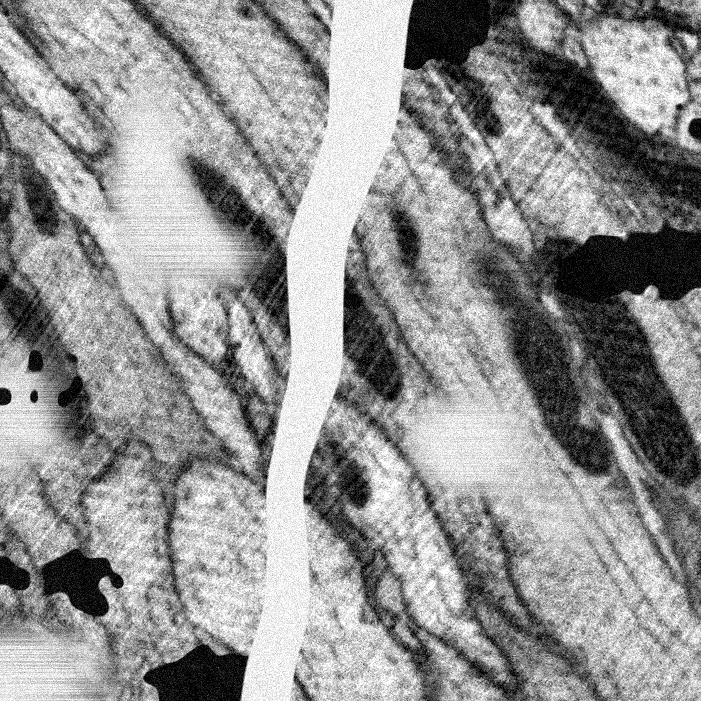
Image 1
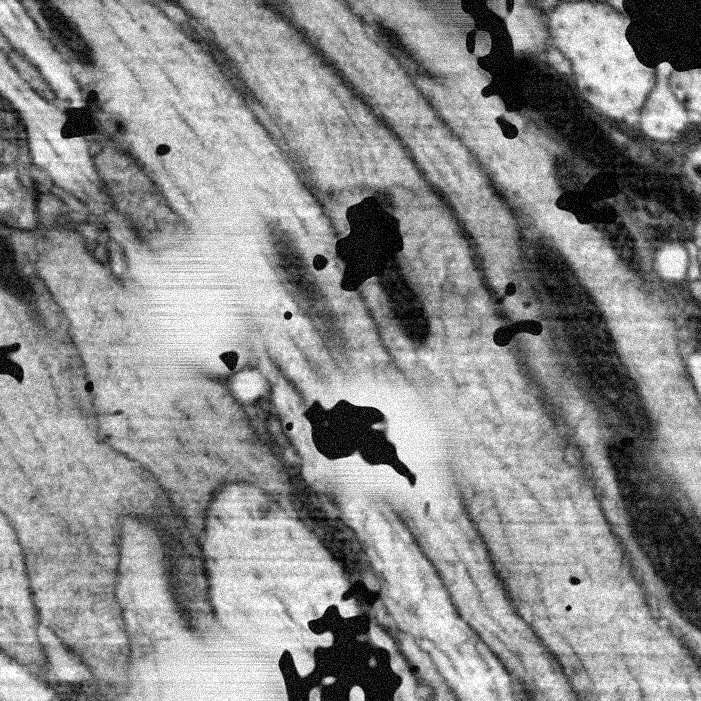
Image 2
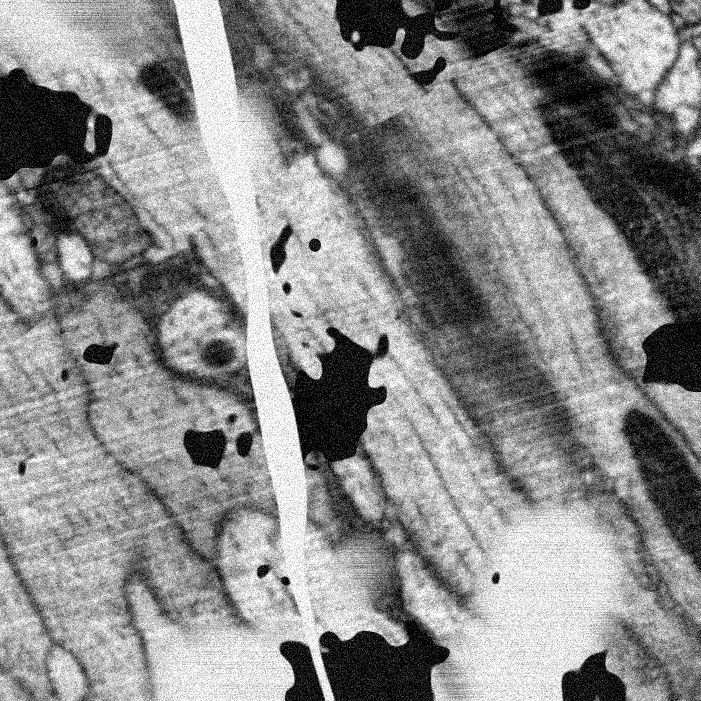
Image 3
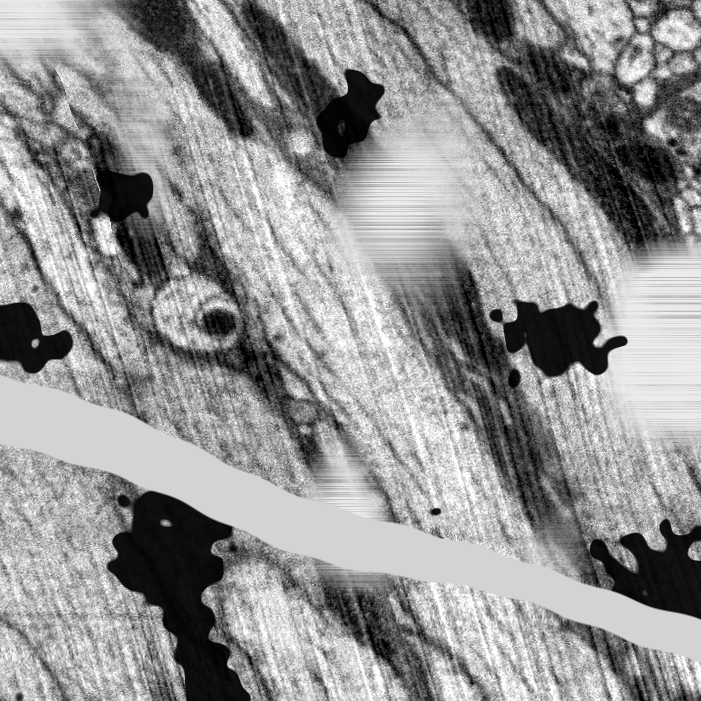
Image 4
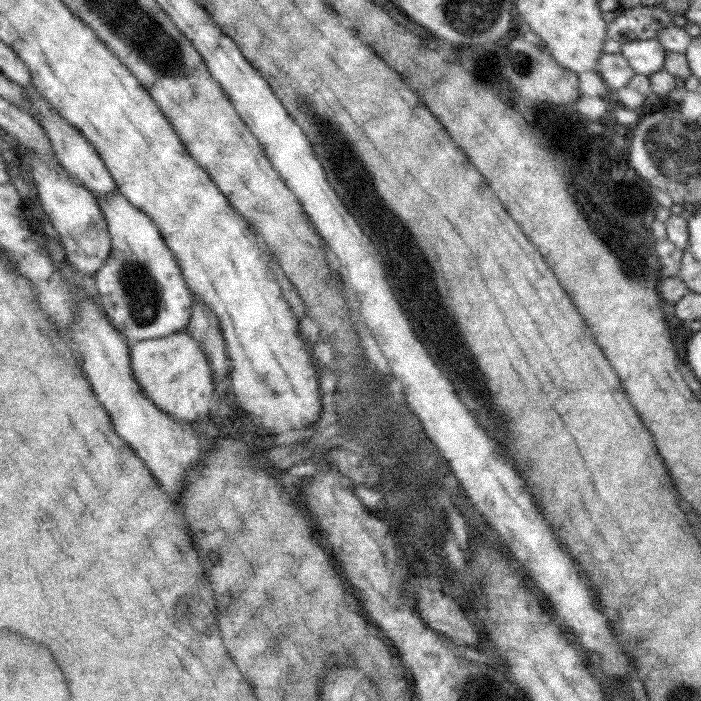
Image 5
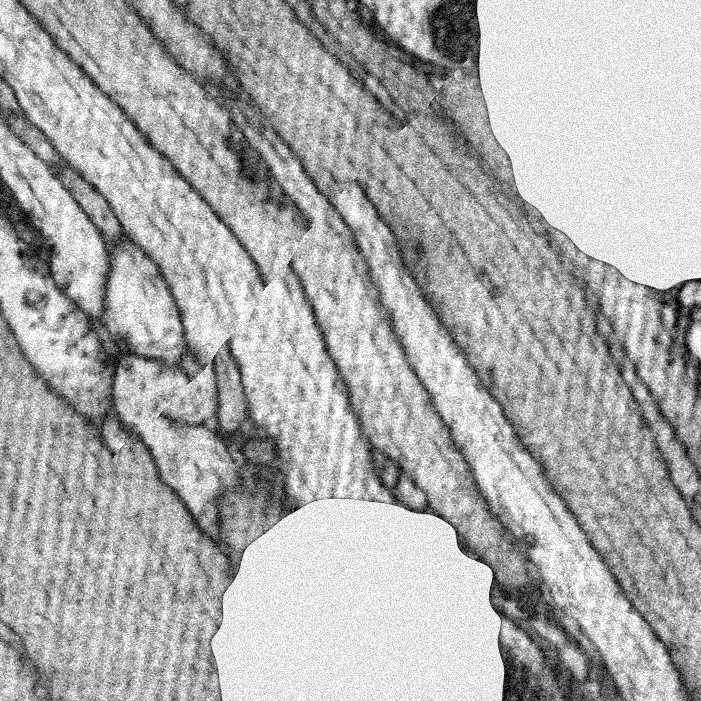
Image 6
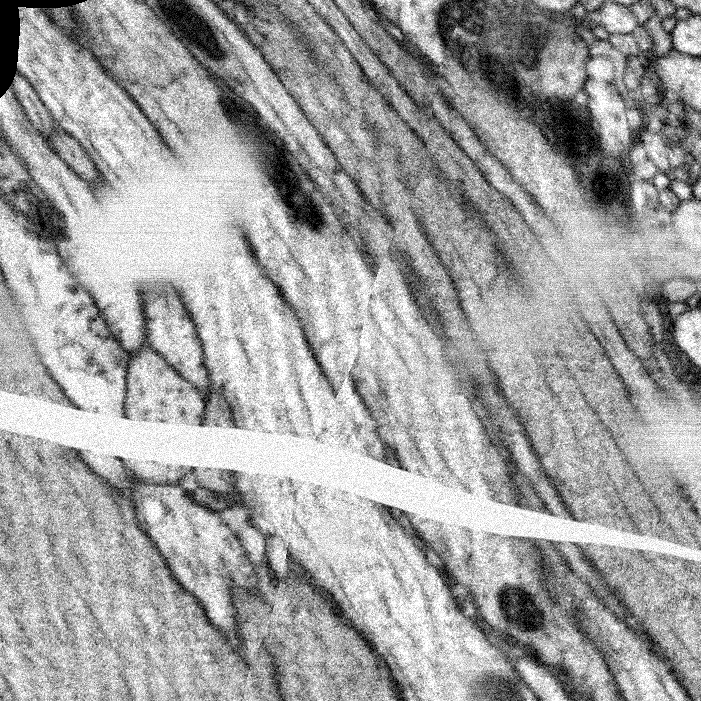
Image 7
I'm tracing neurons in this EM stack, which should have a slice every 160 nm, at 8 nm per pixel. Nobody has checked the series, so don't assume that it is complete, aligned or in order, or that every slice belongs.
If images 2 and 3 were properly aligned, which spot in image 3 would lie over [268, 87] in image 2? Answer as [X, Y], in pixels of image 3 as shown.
[275, 89]

